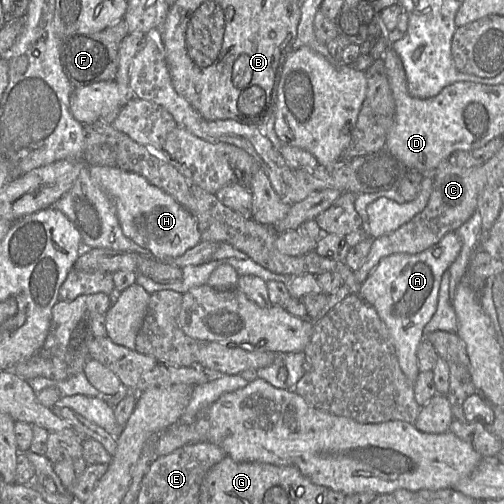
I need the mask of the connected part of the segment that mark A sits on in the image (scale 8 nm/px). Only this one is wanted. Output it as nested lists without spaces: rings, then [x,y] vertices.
[[[449,232],[437,244],[421,253],[385,257],[358,288],[358,295],[375,308],[386,325],[400,368],[413,383],[419,374],[417,349],[424,339],[423,329],[436,311],[442,275],[458,257],[461,246],[458,235]]]

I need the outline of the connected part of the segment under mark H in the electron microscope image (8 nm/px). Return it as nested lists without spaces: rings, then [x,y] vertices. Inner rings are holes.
[[[100,165],[90,166],[89,173],[97,186],[112,199],[123,234],[151,251],[154,258],[176,258],[201,241],[195,217],[143,176],[118,167]]]

